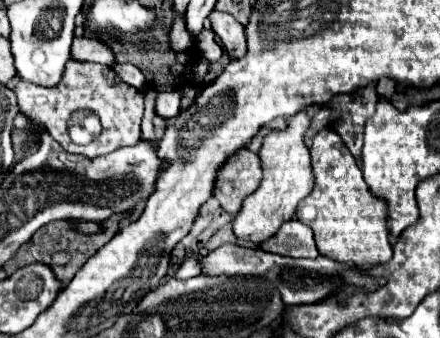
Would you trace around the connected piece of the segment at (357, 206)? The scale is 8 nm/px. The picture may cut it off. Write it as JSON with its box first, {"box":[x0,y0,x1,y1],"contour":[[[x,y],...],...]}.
{"box":[296,129,392,265],"contour":[[[322,129],[310,145],[314,189],[298,205],[296,217],[314,231],[320,255],[352,265],[382,265],[390,261],[392,247],[386,229],[386,203],[374,197],[358,163],[332,129]]]}

